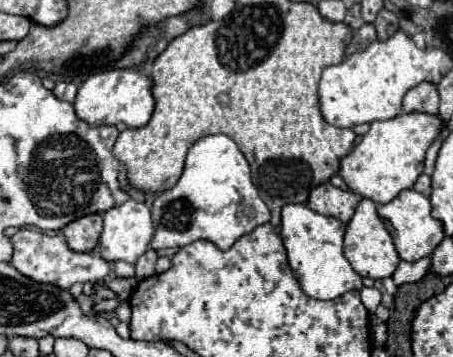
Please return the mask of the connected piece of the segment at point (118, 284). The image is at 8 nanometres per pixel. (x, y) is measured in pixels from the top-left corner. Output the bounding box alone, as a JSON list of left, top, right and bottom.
[105,277,137,299]

